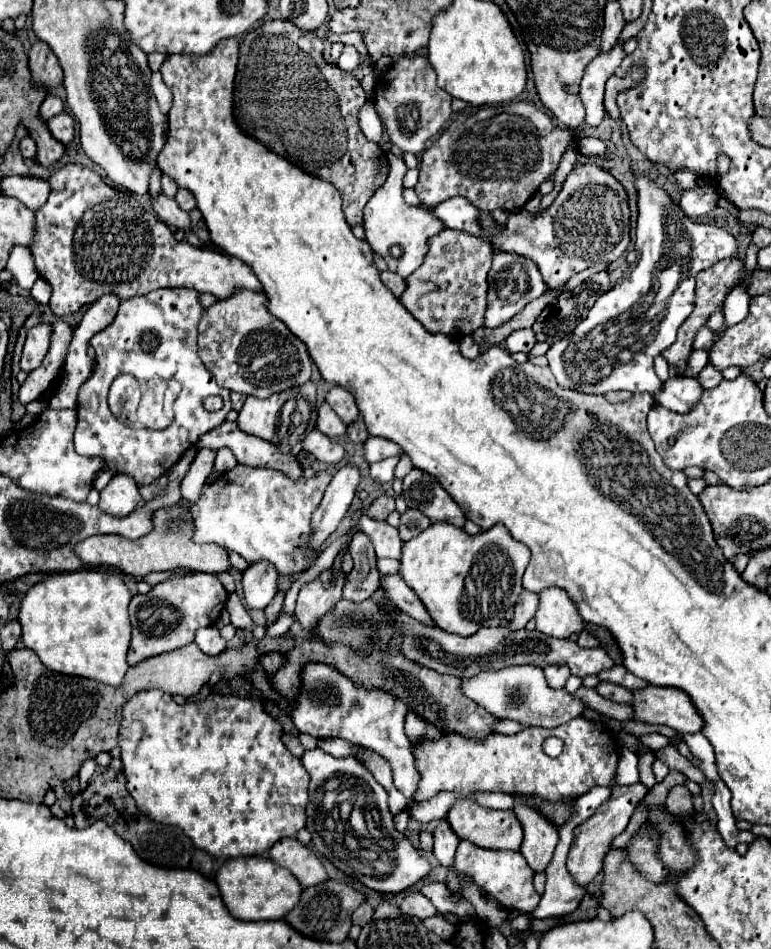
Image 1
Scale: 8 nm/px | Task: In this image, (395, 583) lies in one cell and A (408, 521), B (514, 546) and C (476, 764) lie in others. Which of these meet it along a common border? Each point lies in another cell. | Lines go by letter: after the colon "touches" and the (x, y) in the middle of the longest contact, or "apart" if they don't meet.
A: apart
B: touches (418, 598)
C: apart

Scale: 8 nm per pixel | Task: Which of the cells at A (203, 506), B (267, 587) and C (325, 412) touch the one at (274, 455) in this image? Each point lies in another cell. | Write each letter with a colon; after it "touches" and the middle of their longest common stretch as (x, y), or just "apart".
A: touches (275, 469)
B: apart
C: apart

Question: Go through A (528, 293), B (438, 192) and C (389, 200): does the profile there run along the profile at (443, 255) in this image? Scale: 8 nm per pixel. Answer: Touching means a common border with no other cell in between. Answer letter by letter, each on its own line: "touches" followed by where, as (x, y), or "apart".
A: touches (488, 289)
B: apart
C: touches (425, 254)

